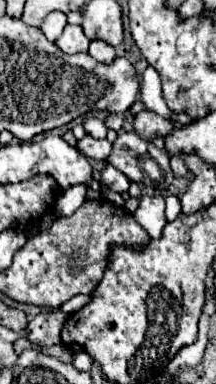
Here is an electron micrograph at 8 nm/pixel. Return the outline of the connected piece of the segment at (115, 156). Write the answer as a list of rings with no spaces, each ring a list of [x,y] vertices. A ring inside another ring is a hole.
[[[119,131],[119,137],[113,141],[113,153],[105,163],[117,167],[121,173],[125,173],[131,181],[143,183],[155,189],[167,187],[173,183],[173,171],[169,167],[169,155],[159,149],[155,143],[141,139],[137,133]],[[145,159],[155,161],[159,167],[159,177],[149,177],[145,169]]]

